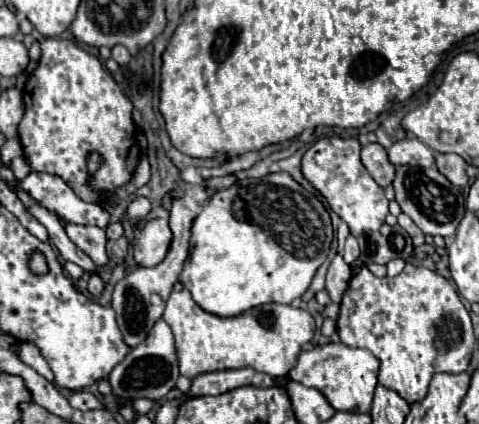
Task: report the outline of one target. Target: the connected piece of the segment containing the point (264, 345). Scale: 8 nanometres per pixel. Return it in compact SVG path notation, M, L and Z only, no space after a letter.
M185 288L171 292L163 320L173 330L179 354L179 370L187 378L223 368L247 366L255 368L257 372L267 372L271 378L287 376L287 372L297 364L301 346L307 344L315 334L315 320L307 310L285 304L263 304L239 316L221 318L199 308Z

